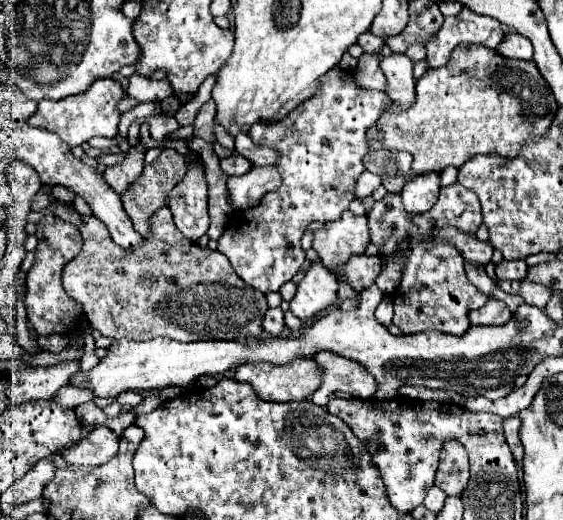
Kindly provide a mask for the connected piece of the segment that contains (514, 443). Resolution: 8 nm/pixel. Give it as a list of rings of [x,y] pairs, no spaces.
[[[508,417],[508,419],[504,419],[504,437],[506,437],[506,441],[508,441],[510,449],[512,449],[512,455],[514,455],[514,459],[518,463],[522,461],[522,453],[524,453],[522,443],[520,443],[520,437],[518,437],[520,423],[522,423],[520,417]]]

